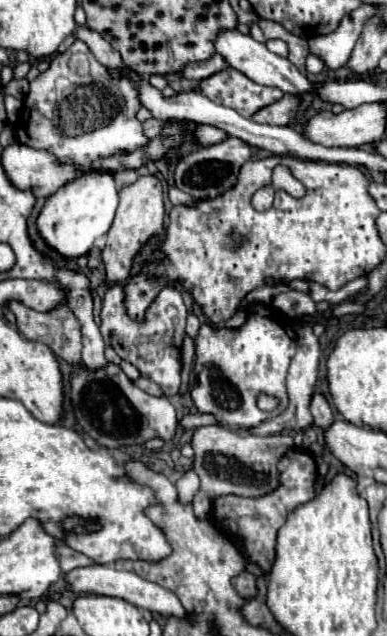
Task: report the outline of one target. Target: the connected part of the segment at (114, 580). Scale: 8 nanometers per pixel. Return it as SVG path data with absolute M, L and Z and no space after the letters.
M89 565L89 567L81 567L81 569L73 569L65 575L65 581L69 583L69 587L77 593L97 593L97 595L111 595L111 597L119 597L119 599L125 599L133 605L137 605L139 609L147 609L151 613L159 613L163 617L177 617L177 619L183 619L187 613L185 613L185 607L181 605L179 597L157 585L157 583L151 583L143 577L139 577L137 573L129 573L129 571L117 571L113 569L111 565Z

